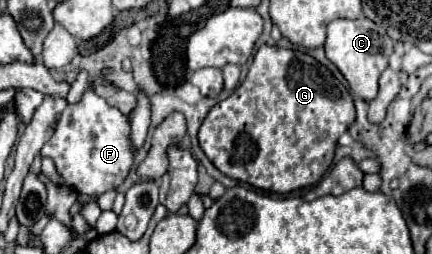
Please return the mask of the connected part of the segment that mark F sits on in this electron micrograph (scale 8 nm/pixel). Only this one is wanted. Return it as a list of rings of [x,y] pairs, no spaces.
[[[87,89],[77,105],[67,105],[53,137],[43,145],[41,155],[55,161],[59,175],[73,191],[97,199],[105,191],[115,189],[127,177],[133,165],[129,117]]]

